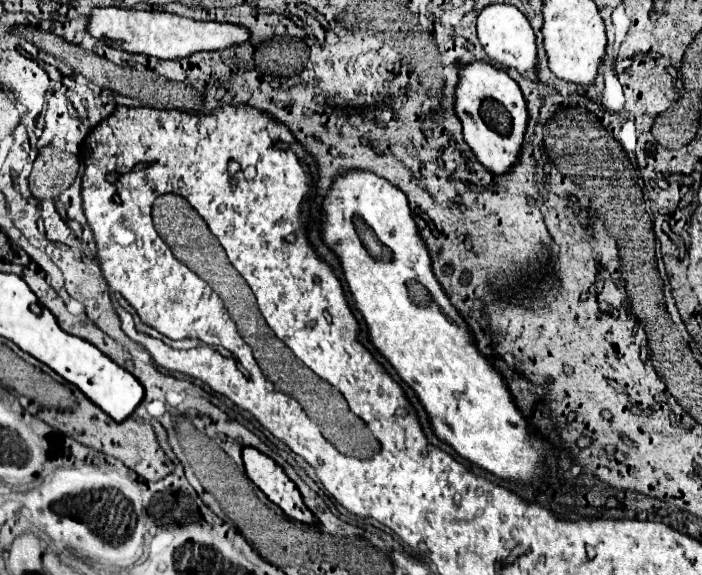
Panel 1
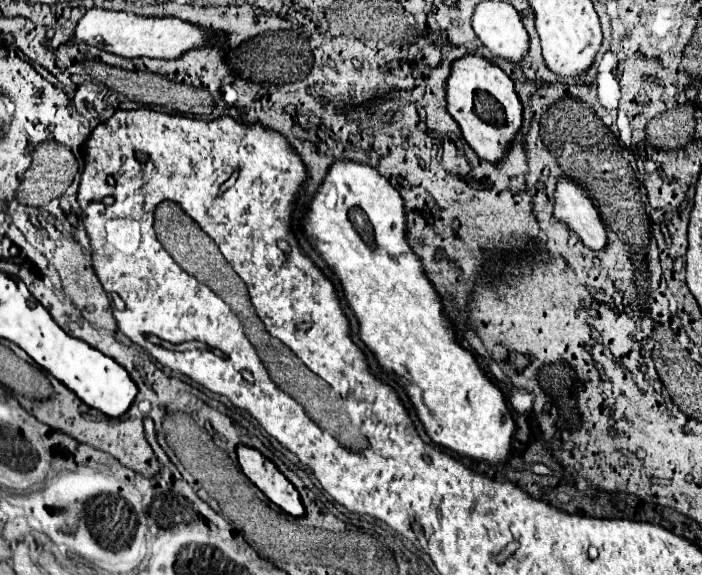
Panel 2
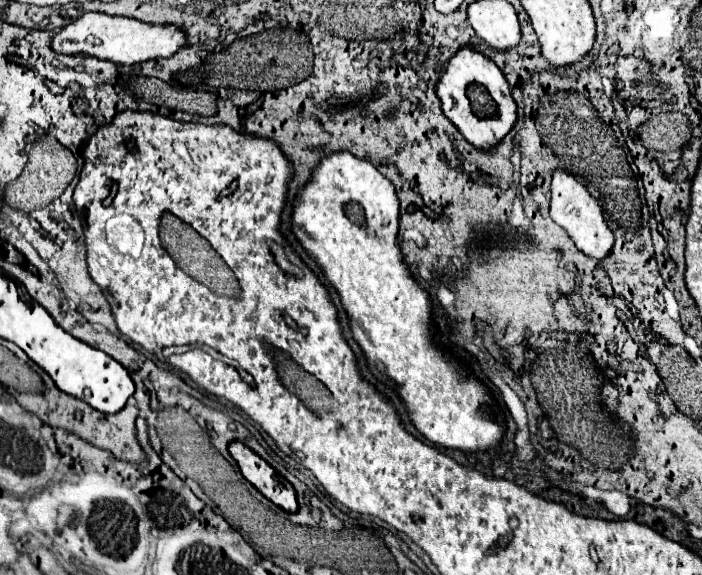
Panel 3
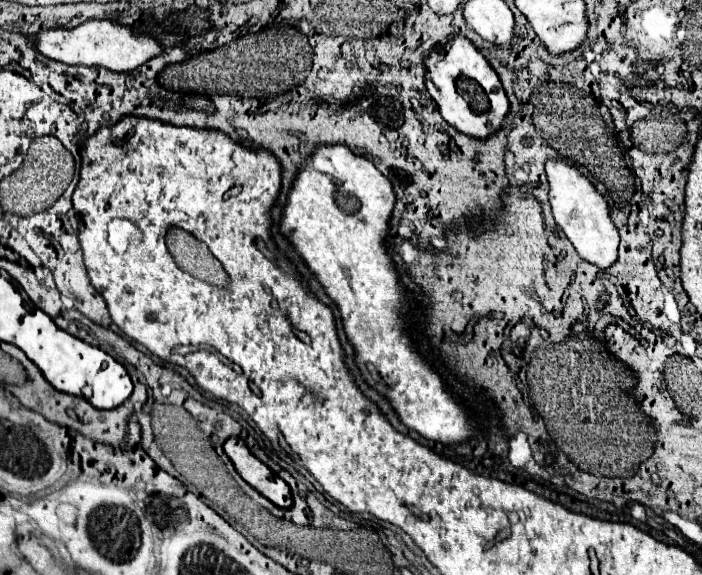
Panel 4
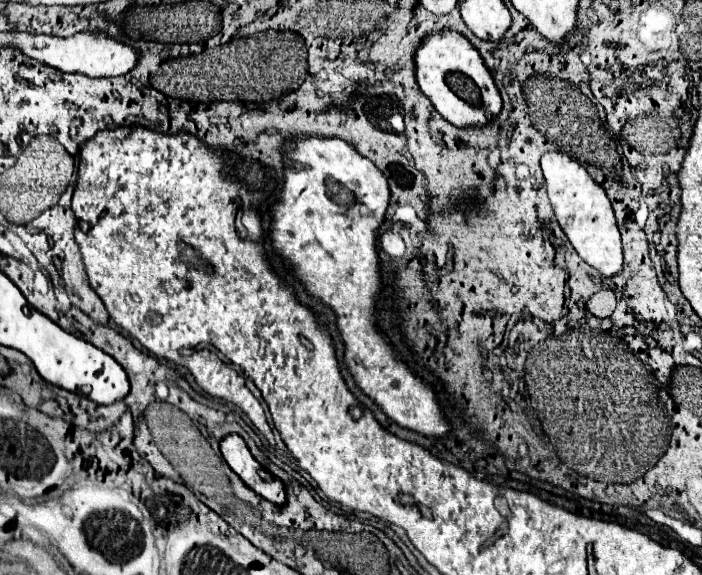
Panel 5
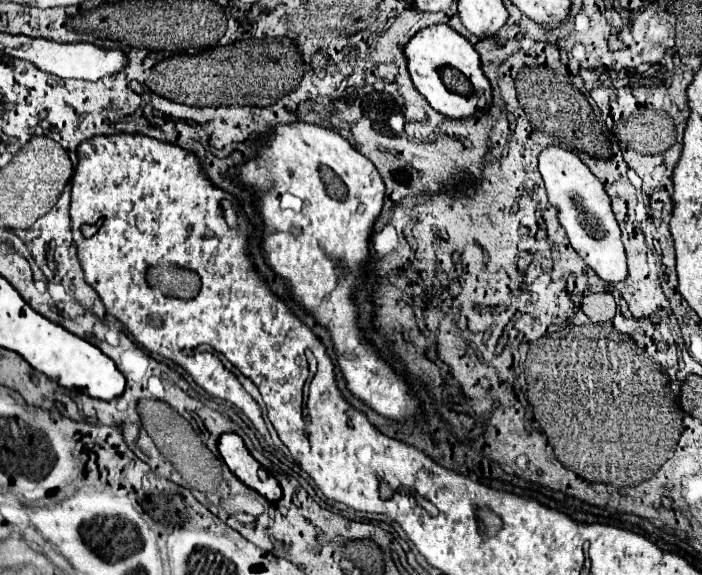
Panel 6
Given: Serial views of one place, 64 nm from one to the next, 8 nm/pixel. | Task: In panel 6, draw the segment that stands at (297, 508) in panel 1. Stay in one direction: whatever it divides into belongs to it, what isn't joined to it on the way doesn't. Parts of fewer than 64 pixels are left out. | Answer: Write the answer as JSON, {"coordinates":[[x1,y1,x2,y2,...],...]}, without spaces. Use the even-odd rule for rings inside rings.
{"coordinates":[[232,432,222,434,218,438,218,452,220,452,220,458,226,462,226,466,230,468,230,472,242,484,256,490,270,502,280,500,282,490,276,482,276,478,252,458,252,454,246,450,246,446,238,434,232,434]]}

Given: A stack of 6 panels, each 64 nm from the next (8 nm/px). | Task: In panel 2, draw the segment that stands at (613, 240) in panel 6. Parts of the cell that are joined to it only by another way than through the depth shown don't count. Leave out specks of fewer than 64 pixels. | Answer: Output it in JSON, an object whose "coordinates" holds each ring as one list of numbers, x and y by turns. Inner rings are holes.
{"coordinates":[[558,178,554,190,554,218,566,224,590,250,602,250,608,242,606,226,594,202,570,178]]}

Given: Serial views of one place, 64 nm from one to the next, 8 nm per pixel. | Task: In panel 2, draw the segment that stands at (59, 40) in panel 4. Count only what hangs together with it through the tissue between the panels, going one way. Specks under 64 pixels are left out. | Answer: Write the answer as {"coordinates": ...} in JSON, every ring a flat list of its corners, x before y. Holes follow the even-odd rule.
{"coordinates":[[102,8,88,10,76,24,72,32,74,44,96,46,104,52,122,56,122,58,180,58,184,52,206,46,212,40,220,38,220,34,210,34,190,22,178,18,146,18,134,16,132,12,112,12]]}

